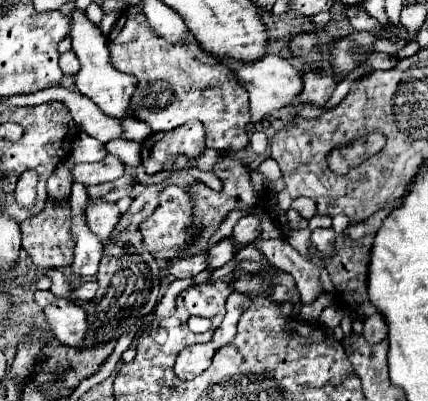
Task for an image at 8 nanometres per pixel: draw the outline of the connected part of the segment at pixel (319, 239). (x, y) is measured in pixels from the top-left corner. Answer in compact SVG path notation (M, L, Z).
M317 228L317 230L313 230L311 242L317 246L319 252L331 254L333 244L335 244L335 232L333 232L333 228Z

